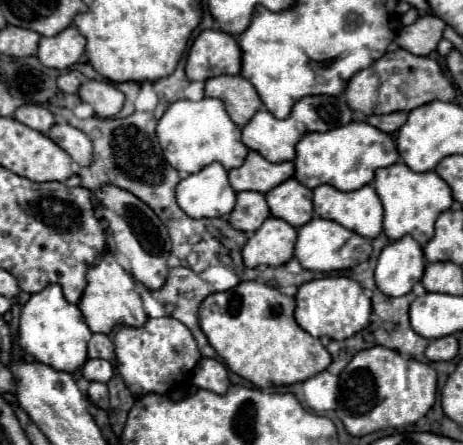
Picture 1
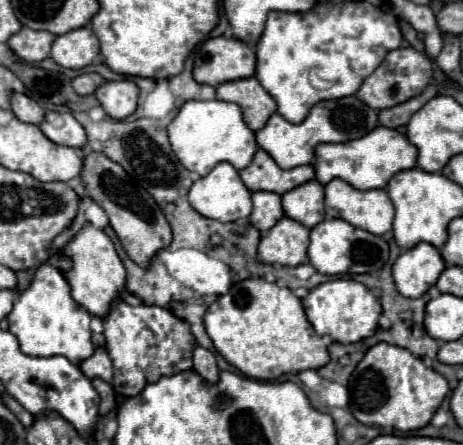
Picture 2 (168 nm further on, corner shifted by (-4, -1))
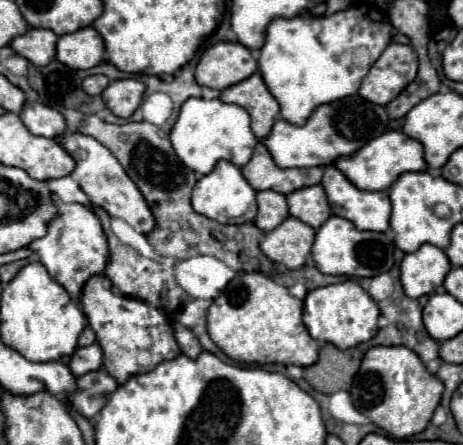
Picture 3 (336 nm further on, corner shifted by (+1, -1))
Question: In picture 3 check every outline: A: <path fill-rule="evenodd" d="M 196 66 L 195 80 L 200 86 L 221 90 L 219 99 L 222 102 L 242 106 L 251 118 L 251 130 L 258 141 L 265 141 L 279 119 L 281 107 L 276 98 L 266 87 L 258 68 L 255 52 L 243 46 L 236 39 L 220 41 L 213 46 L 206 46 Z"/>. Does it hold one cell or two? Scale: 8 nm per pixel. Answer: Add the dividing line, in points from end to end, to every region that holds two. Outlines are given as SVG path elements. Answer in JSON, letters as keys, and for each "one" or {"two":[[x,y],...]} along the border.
{"A":{"two":[[258,71],[256,70],[244,79],[225,87],[221,91]]}}

